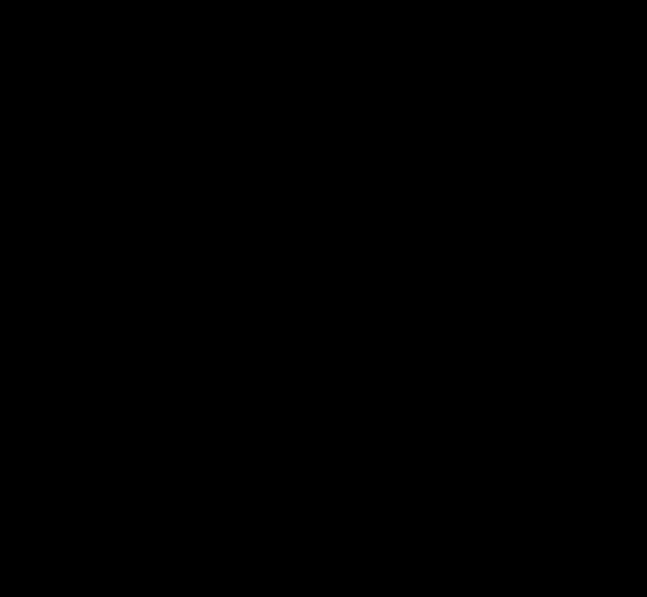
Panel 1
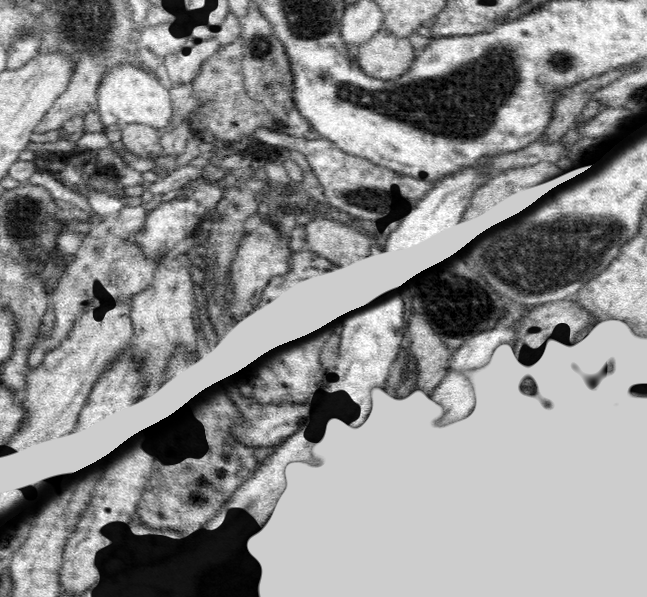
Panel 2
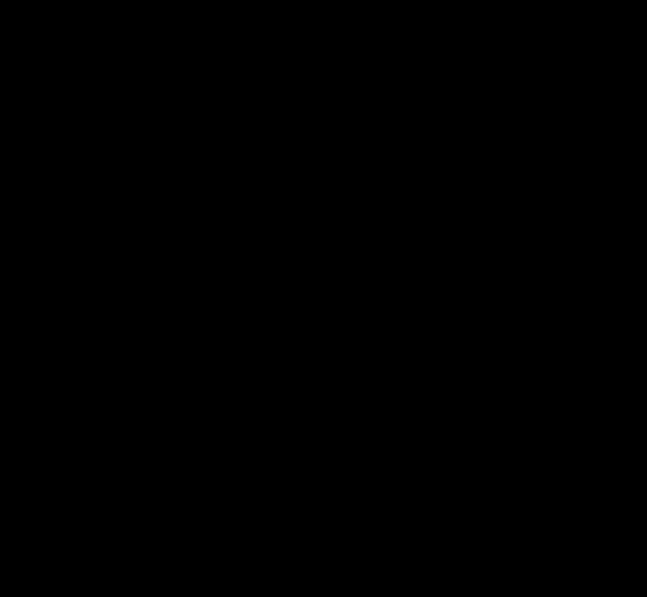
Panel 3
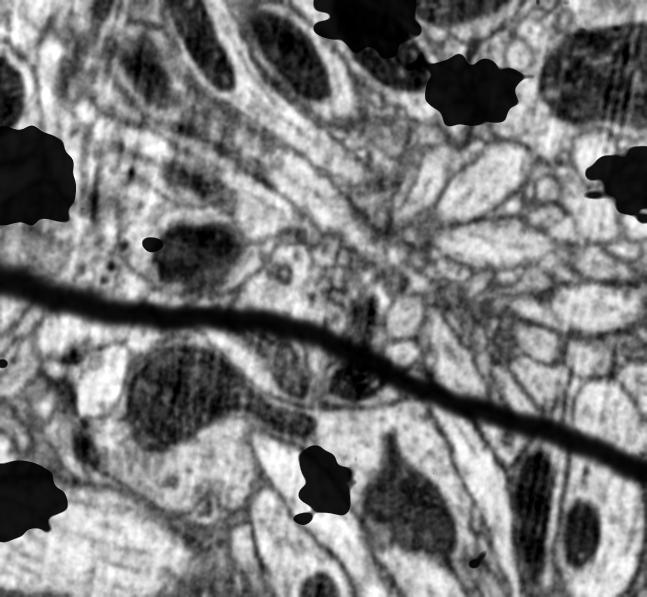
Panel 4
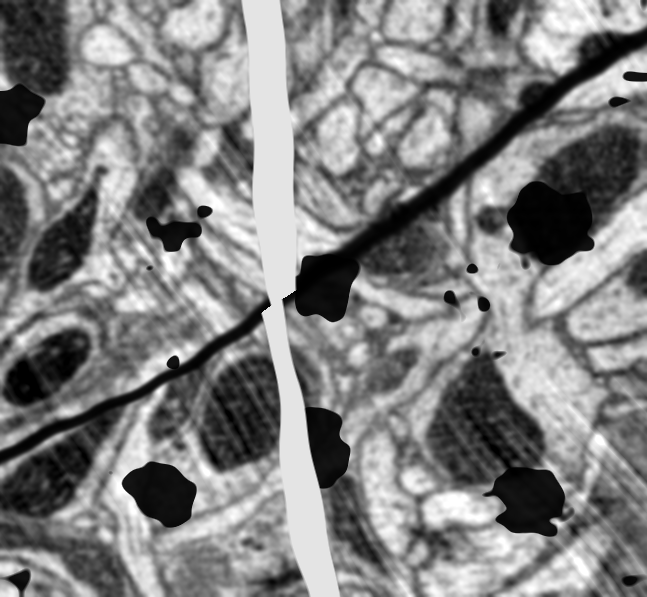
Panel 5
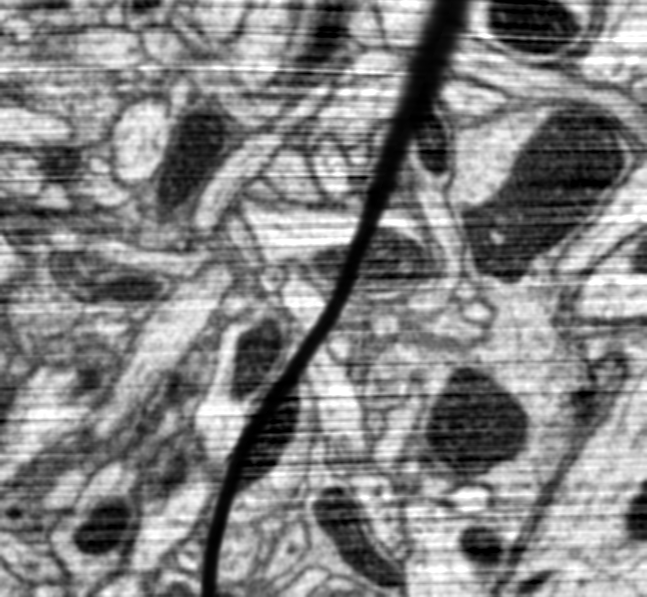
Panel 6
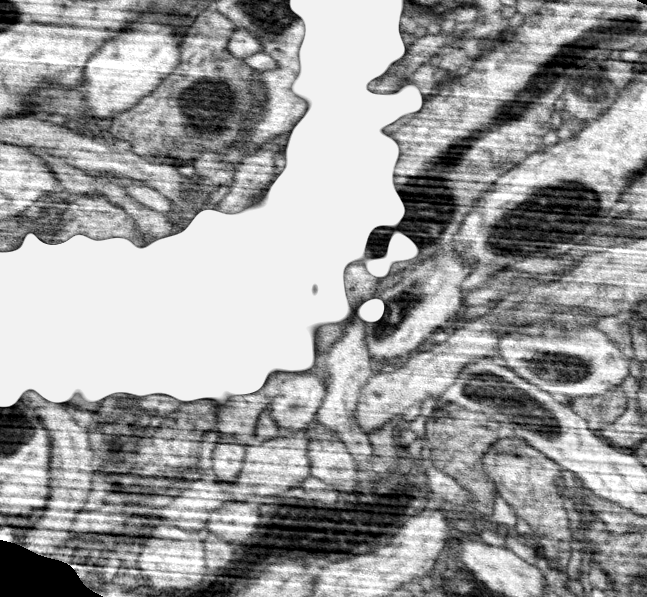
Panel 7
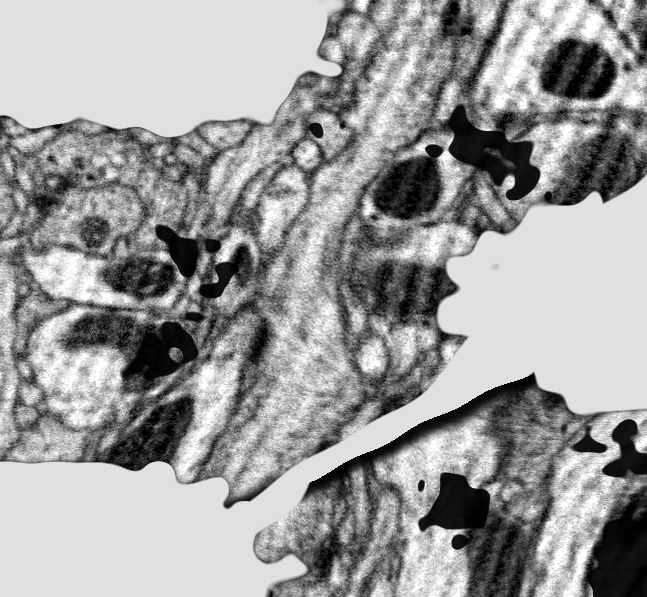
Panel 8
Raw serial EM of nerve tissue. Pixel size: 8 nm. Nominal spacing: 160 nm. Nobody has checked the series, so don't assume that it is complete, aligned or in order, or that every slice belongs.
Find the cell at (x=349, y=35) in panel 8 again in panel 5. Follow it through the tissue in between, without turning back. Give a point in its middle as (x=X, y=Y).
(x=379, y=92)

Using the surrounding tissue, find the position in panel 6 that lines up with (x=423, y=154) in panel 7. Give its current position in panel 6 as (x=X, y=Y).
(x=274, y=464)

